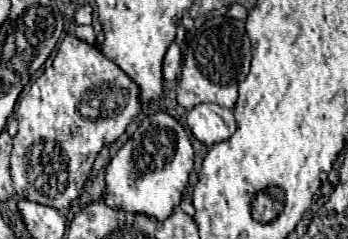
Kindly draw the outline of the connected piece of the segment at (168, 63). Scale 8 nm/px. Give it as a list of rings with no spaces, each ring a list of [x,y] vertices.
[[[172,43],[172,45],[168,47],[168,51],[166,51],[166,57],[164,57],[164,79],[166,79],[166,81],[178,79],[180,67],[182,67],[180,47],[178,47],[176,43]]]

